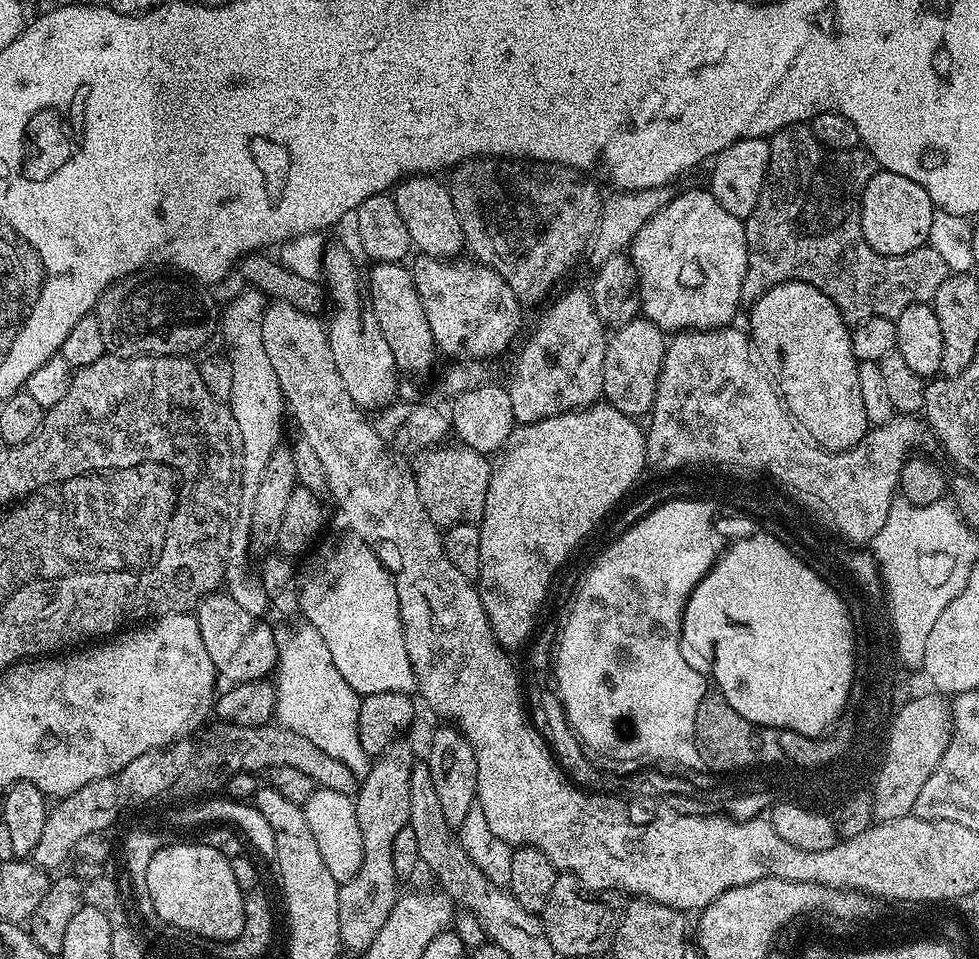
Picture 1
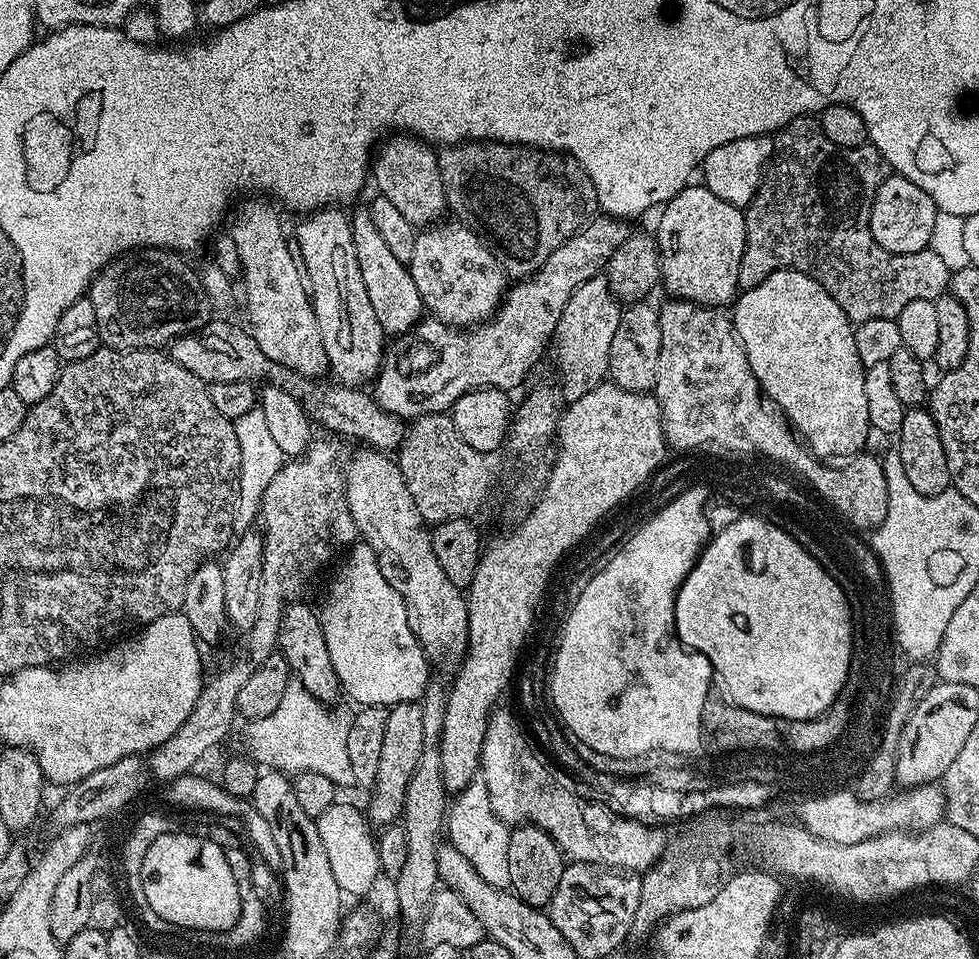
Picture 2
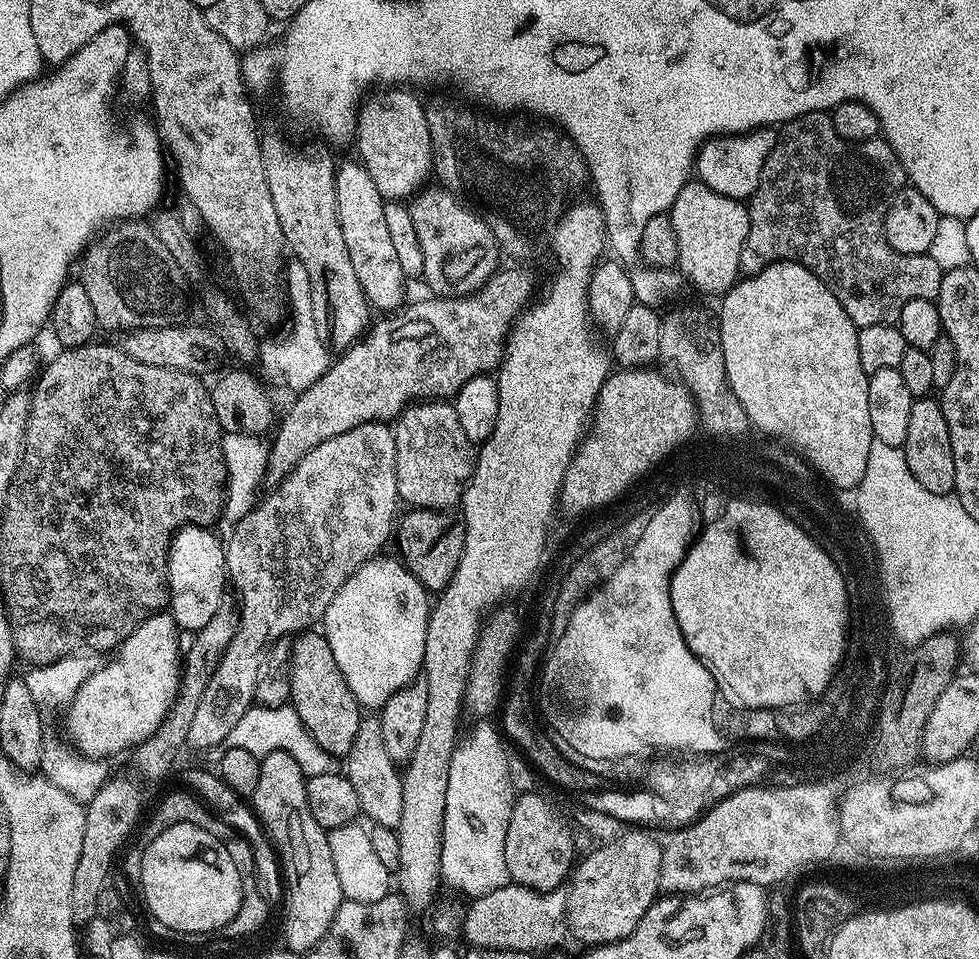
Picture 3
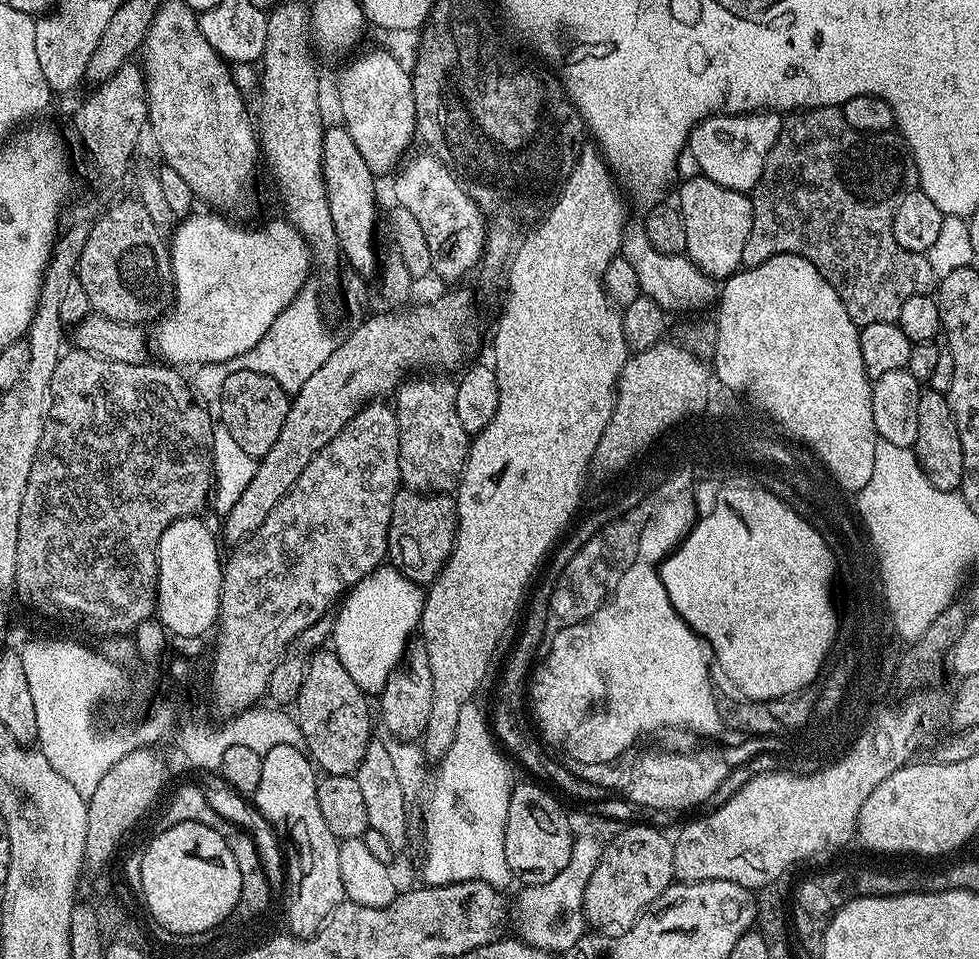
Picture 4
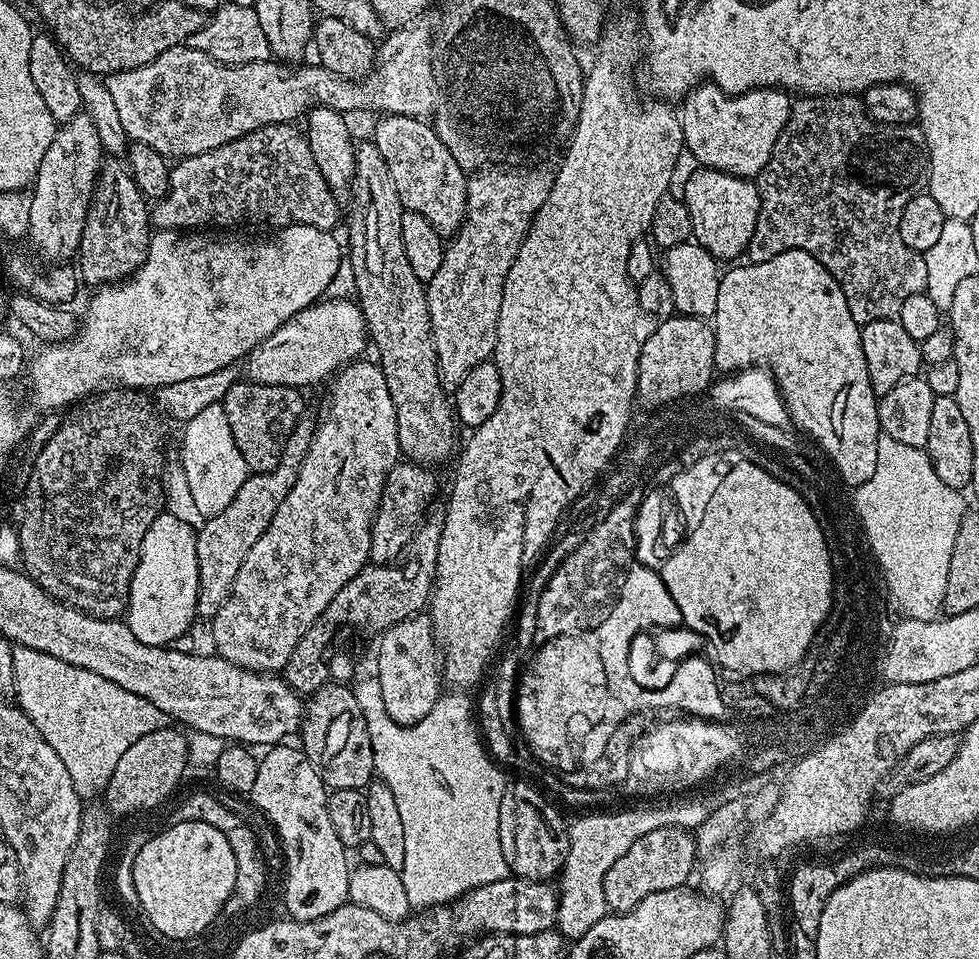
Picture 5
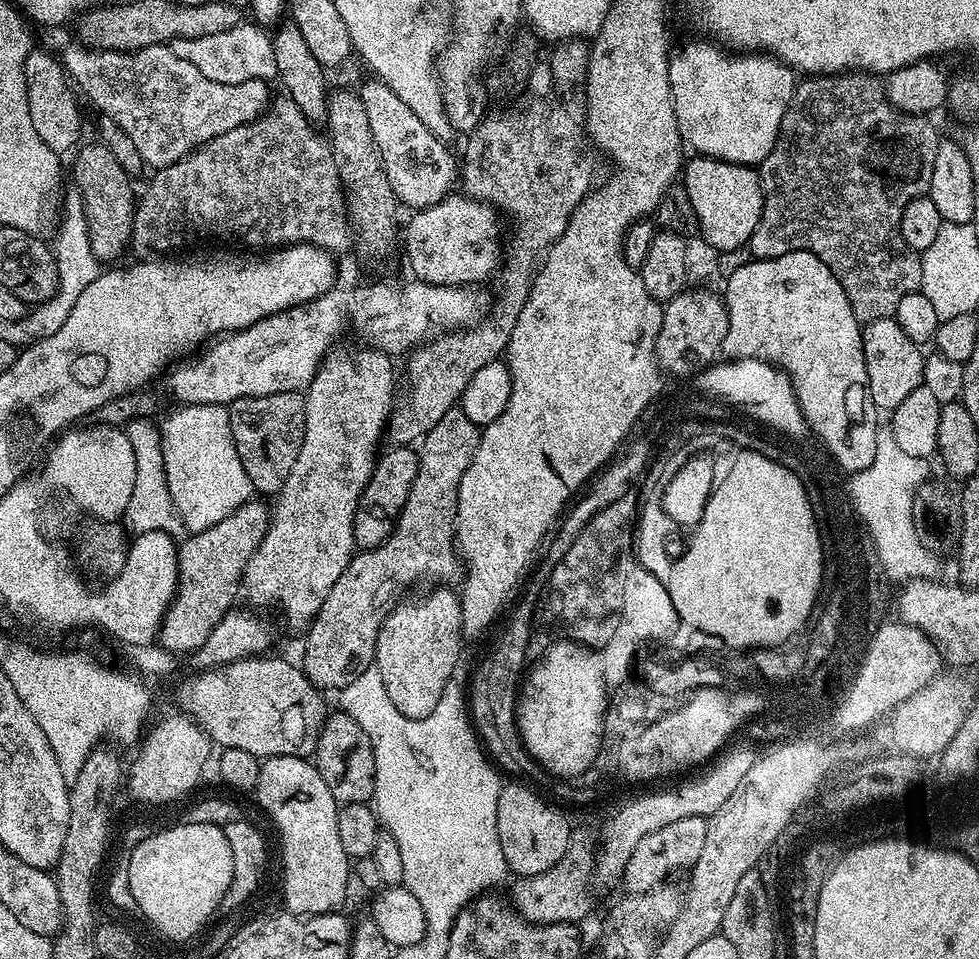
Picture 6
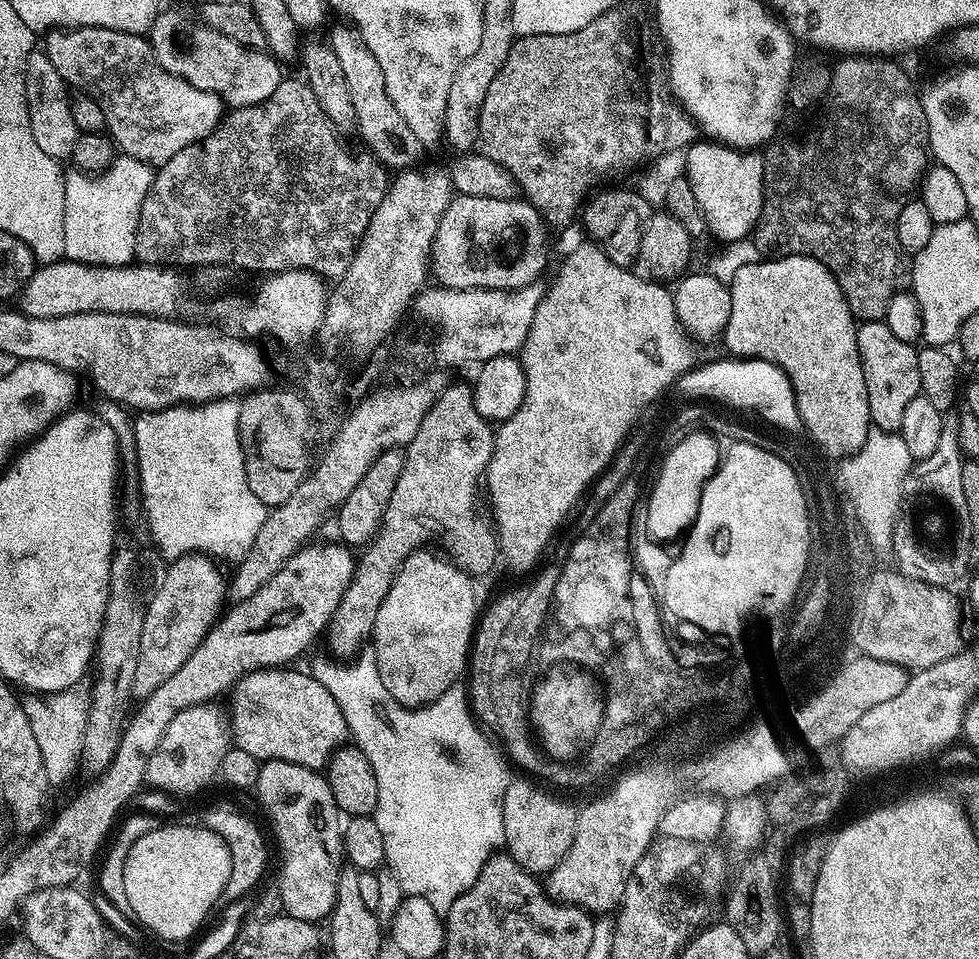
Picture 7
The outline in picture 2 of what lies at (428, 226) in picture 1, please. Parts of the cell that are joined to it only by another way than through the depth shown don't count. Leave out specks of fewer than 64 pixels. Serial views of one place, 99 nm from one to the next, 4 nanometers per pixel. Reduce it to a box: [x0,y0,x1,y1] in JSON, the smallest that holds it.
[370,134,448,226]

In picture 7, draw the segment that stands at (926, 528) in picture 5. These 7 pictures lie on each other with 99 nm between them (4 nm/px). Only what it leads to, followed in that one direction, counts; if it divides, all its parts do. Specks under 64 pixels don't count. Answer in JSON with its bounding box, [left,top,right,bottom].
[844,427,914,544]

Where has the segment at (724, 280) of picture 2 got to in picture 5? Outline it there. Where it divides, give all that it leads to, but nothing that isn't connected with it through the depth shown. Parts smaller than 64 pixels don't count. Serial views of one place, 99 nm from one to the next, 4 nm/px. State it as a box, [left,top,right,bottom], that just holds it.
[682,166,760,262]

